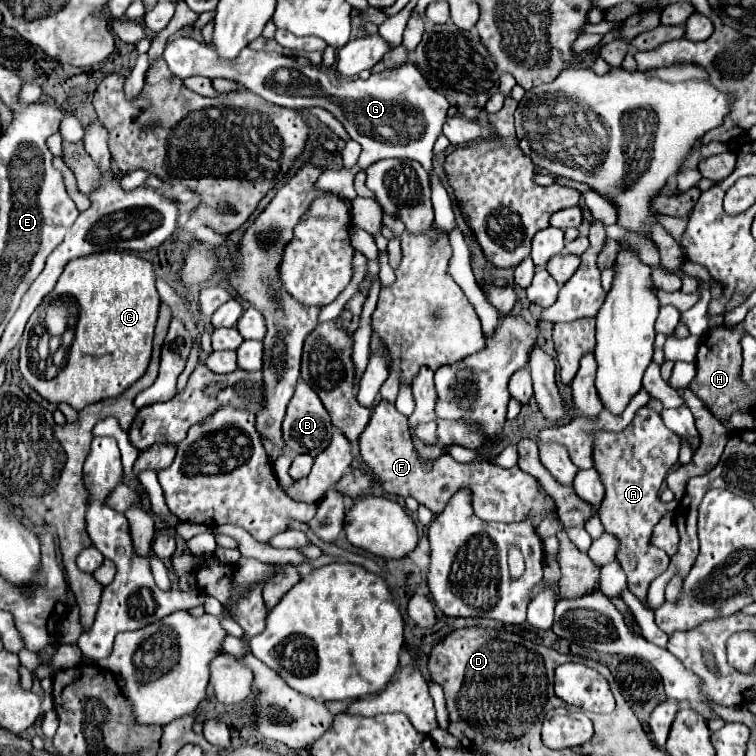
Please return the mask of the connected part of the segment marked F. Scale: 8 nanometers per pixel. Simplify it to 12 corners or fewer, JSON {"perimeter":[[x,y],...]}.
{"perimeter":[[380,400],[358,438],[384,492],[440,514],[472,492],[484,522],[558,518],[518,466],[424,460]]}

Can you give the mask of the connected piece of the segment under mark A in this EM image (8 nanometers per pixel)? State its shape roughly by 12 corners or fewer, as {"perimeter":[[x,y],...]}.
{"perimeter":[[642,406],[622,432],[596,432],[606,488],[598,516],[646,606],[666,552],[650,546],[678,508],[658,492],[680,438]]}

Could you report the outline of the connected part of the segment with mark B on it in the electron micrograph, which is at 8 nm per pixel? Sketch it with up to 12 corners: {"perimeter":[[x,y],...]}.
{"perimeter":[[304,382],[288,404],[282,432],[298,454],[330,444],[330,416]]}

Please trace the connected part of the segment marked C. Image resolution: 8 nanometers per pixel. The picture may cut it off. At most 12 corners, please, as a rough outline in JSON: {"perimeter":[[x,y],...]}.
{"perimeter":[[70,260],[45,298],[78,322],[54,380],[19,370],[50,404],[116,398],[150,364],[160,296],[152,264]]}

